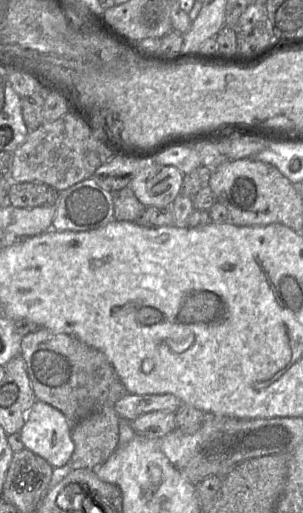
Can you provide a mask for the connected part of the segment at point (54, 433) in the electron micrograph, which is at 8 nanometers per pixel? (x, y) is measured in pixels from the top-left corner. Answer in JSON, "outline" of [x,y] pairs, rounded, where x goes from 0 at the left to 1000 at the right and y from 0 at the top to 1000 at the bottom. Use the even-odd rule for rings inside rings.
{"outline":[[[119,780],[63,844],[83,875],[188,912],[228,904],[244,881],[238,832],[195,799]]]}

